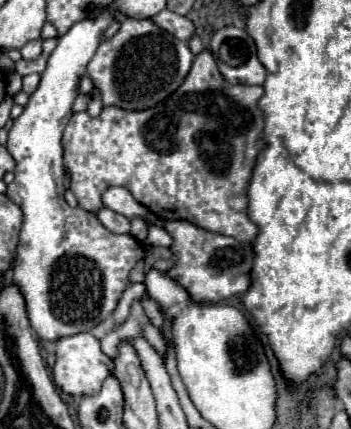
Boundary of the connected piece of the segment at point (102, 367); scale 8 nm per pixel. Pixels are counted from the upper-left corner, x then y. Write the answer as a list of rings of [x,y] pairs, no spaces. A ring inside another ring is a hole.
[[[81,332],[81,334],[73,334],[73,336],[55,340],[55,356],[57,360],[53,366],[53,380],[63,392],[71,396],[97,394],[101,390],[103,380],[113,372],[113,360],[109,360],[101,352],[99,340],[89,332]]]

